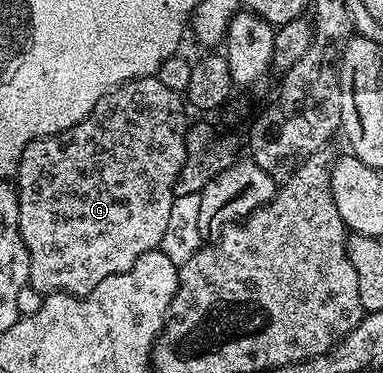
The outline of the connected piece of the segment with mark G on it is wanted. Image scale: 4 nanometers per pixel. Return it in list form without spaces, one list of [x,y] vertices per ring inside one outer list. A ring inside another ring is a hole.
[[[158,76],[135,78],[131,82],[121,84],[101,100],[97,100],[93,112],[89,112],[89,116],[73,124],[73,128],[63,130],[60,134],[48,134],[45,138],[34,138],[28,144],[19,161],[17,189],[19,192],[19,231],[21,240],[29,252],[30,289],[35,289],[39,296],[53,293],[82,296],[93,292],[93,288],[97,288],[101,280],[109,280],[109,276],[129,272],[129,268],[133,268],[133,264],[137,264],[137,260],[145,256],[145,252],[159,249],[161,236],[165,236],[165,227],[169,220],[169,208],[173,208],[173,200],[177,196],[175,182],[187,161],[185,140],[189,119],[183,111],[183,106],[185,107],[185,102],[180,91],[165,88],[165,84],[161,84]]]

